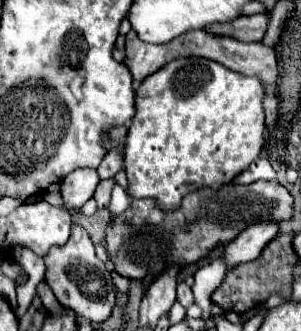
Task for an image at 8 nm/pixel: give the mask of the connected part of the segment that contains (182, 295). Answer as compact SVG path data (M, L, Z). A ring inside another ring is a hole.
M178 283L178 303L180 303L182 307L190 307L190 305L194 303L192 291L190 291L190 287L188 287L186 283Z

